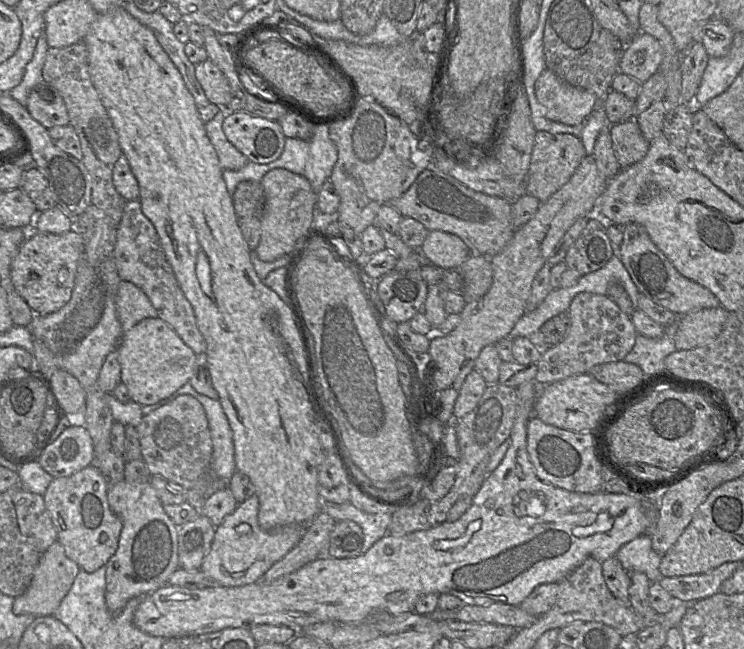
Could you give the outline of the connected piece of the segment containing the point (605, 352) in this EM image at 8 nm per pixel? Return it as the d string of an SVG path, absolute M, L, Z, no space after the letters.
M579 293L572 300L568 314L570 327L564 339L542 349L535 376L539 385L547 385L576 374L586 374L596 365L623 361L635 344L637 331L630 316L607 296Z

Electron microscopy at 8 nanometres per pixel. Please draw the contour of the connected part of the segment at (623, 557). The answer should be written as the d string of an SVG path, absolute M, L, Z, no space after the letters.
M643 534L623 545L615 557L627 572L644 573L651 583L662 578L659 571L662 556L653 550L649 534Z

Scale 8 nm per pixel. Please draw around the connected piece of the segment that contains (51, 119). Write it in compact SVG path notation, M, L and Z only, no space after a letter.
M42 81L29 92L26 108L46 129L69 125L65 102L56 88Z

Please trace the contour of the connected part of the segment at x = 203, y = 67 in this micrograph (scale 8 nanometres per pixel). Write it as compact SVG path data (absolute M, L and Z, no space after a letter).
M211 60L195 64L195 76L210 103L228 105L231 100L229 83L223 72Z

